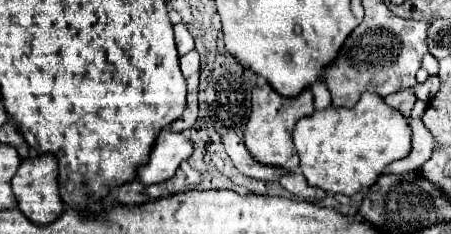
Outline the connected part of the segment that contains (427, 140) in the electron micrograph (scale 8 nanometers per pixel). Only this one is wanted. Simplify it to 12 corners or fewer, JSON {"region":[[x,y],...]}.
{"region":[[409,119],[411,153],[385,173],[417,171],[433,153],[433,135]]}

